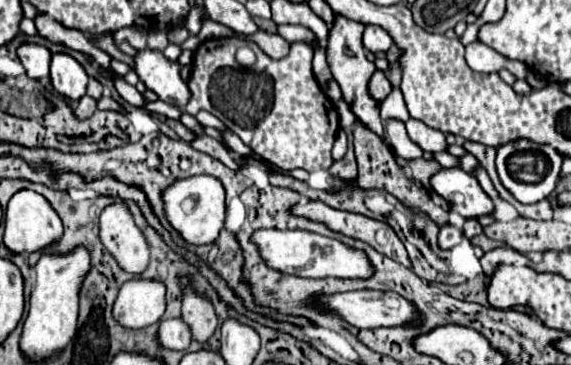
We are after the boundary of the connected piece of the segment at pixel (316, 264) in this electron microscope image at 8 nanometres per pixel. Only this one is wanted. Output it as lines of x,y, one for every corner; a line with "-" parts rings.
258,229
252,233
250,241
258,247
260,257
270,269
290,273
296,277
342,277
358,279
370,277
374,271
366,253
356,251
340,243
338,239
322,237
310,231
278,231
278,229

